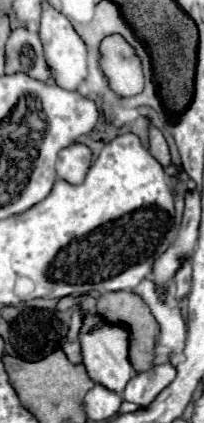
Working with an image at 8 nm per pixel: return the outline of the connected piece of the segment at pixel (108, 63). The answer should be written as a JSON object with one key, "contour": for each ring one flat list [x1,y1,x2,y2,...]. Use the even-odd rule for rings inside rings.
{"contour":[[119,33,103,37,99,53,99,67,113,93,119,97,133,97,143,91,143,63,135,53,135,47,129,45,125,37,119,37]]}

